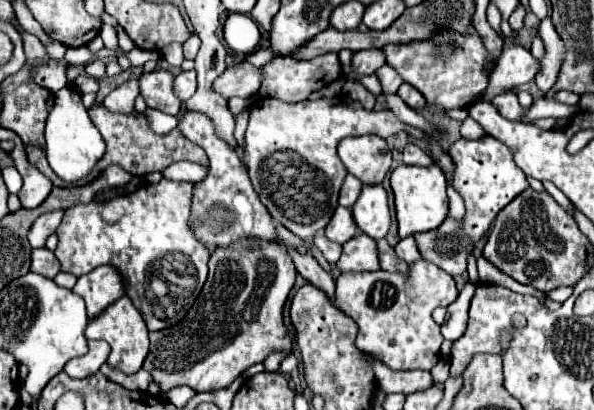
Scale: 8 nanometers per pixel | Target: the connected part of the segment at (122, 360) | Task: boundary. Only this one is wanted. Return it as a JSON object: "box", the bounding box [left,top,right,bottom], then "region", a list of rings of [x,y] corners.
{"box":[85,296,149,374],"region":[[[127,296],[119,298],[99,318],[91,320],[87,330],[85,330],[85,336],[89,340],[105,340],[105,342],[109,342],[111,354],[109,354],[107,364],[113,370],[119,370],[123,374],[135,374],[143,366],[143,360],[145,360],[147,352],[149,352],[147,326],[145,326],[145,322],[141,318],[141,312],[131,304],[131,300]]]}

